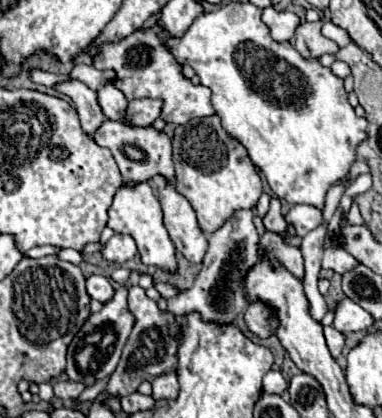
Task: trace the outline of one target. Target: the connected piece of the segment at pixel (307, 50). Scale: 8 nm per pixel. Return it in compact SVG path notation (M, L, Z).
M325 20L303 22L295 31L295 50L305 58L321 58L323 54L335 54L339 46L321 34Z

